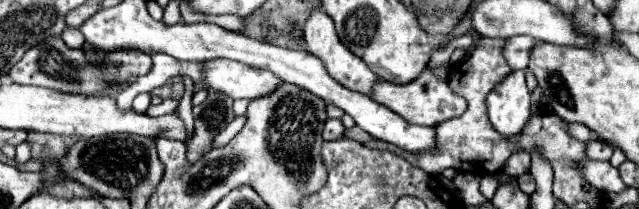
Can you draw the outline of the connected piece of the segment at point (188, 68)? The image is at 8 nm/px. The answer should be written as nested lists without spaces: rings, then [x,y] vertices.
[[[154,52],[150,56],[152,56],[152,70],[146,76],[140,76],[132,84],[128,84],[128,88],[124,88],[124,92],[118,96],[118,106],[120,108],[130,108],[132,100],[140,92],[154,90],[154,88],[166,84],[172,76],[188,74],[196,84],[202,84],[202,80],[204,80],[202,62],[178,62],[176,58],[166,56],[162,52]]]

